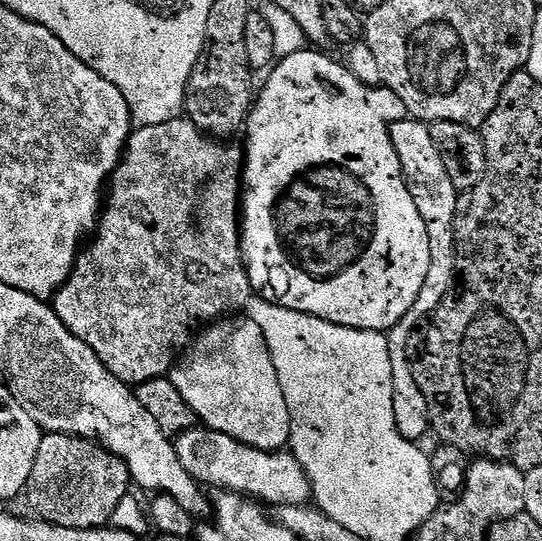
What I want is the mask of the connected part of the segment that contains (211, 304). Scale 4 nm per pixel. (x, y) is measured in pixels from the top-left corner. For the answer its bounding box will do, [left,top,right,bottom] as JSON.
[53,118,253,386]

